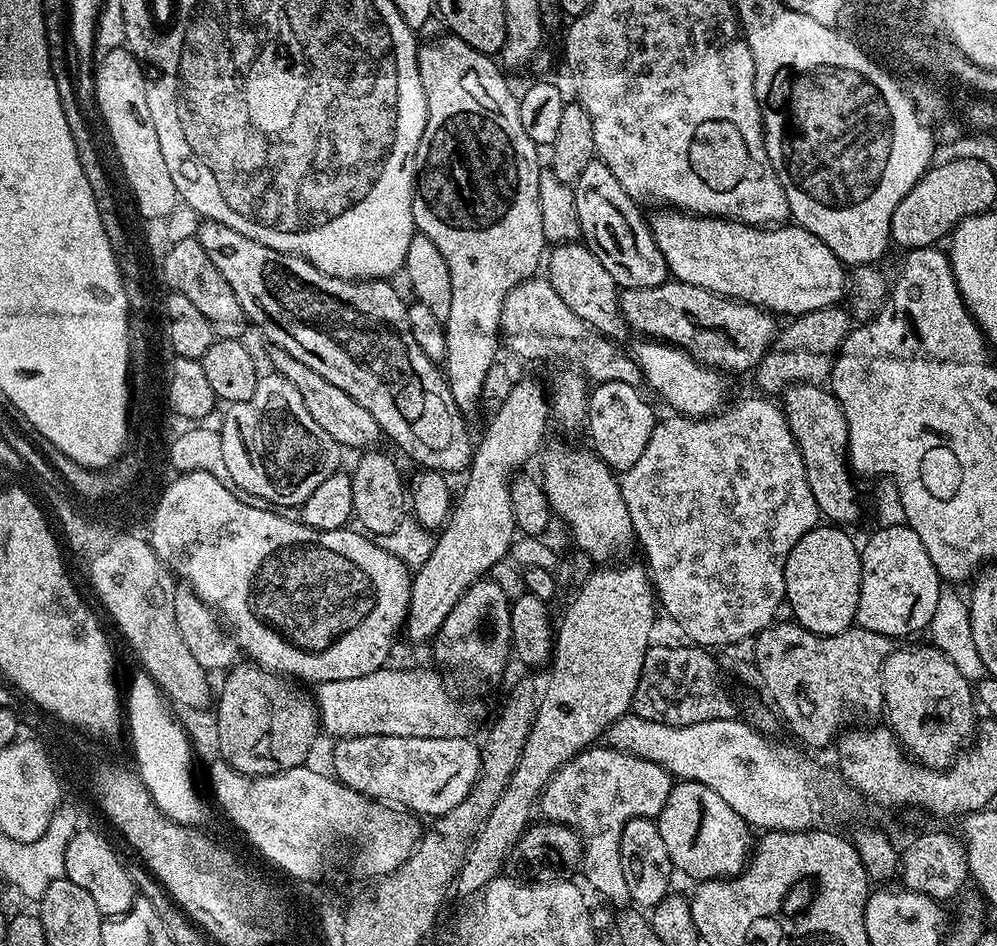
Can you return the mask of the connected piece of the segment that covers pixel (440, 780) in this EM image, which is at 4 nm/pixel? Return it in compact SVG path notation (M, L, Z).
M350 736L335 741L332 768L335 779L377 802L399 806L421 817L435 818L454 810L479 776L480 748L463 736L402 738Z

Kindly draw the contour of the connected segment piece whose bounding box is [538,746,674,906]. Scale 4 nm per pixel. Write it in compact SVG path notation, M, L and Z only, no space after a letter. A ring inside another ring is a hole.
M593 746L584 749L584 751L579 752L578 755L573 760L567 760L566 763L562 765L555 772L550 779L548 779L548 785L545 786L544 791L540 793L540 799L538 801L538 812L540 812L545 821L554 824L564 824L565 827L571 828L573 832L576 833L580 838L582 845L582 873L588 879L588 884L597 892L600 896L605 896L607 903L609 905L615 906L614 904L620 904L616 906L624 906L629 903L628 891L626 890L626 877L622 875L622 854L620 853L620 843L622 842L622 830L626 826L626 822L631 820L638 820L641 818L656 818L659 817L662 806L666 806L666 798L670 794L672 785L674 783L673 777L669 776L668 772L662 767L658 766L654 762L649 760L643 760L637 756L631 756L628 752L618 752L607 746Z

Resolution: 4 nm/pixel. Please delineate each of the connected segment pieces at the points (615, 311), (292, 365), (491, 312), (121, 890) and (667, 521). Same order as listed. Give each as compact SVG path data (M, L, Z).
M583 243L555 245L547 253L546 268L547 264L547 281L574 314L611 341L620 342L624 335L629 335L630 329L624 323L623 314L620 313L618 285L614 282L614 278L610 278L610 274L606 274L606 266L602 266L602 262L598 262L598 258L594 258L594 254L584 247Z
M273 347L271 351L271 371L277 376L286 378L296 387L298 394L302 394L302 402L306 402L306 410L310 410L310 418L314 418L314 422L318 422L318 426L322 426L322 430L326 430L326 434L330 434L330 438L334 438L336 444L345 449L360 447L363 449L365 446L375 445L372 443L376 439L381 439L380 427L378 422L374 422L370 410L362 410L362 406L358 406L358 402L354 402L354 398L350 398L346 390L338 390L338 386L326 382L322 374L314 374L310 366L302 366L302 362L286 354L286 350Z
M444 34L441 40L436 40L433 44L426 45L425 48L423 45L417 51L416 61L422 78L422 90L426 94L428 117L426 118L426 130L422 134L422 142L416 151L419 164L414 192L419 199L420 196L424 199L424 204L428 208L413 207L412 222L419 235L430 238L430 242L434 242L434 246L438 246L442 258L446 258L446 266L450 266L450 314L446 321L446 354L444 355L446 365L448 364L446 379L457 409L465 414L471 414L476 408L476 403L478 405L481 403L486 374L492 364L497 363L496 351L499 350L500 344L502 348L500 319L507 295L524 280L535 277L538 272L536 267L539 264L541 267L546 256L546 241L542 234L542 210L538 206L538 178L540 177L542 161L540 161L539 154L536 153L539 152L537 144L530 138L530 134L526 134L526 129L522 126L520 101L517 93L515 91L512 93L511 86L504 81L503 74L505 75L505 73L502 71L501 65L493 57L486 56L483 52L466 46L466 42L462 42L454 35Z
M77 831L66 848L64 876L73 880L98 906L101 917L115 918L124 916L138 899L138 889L133 873L120 861L120 856L108 845L108 840L100 832Z
M771 399L740 400L733 408L723 410L703 418L691 418L679 414L669 415L669 420L661 419L650 434L650 442L646 442L646 450L642 450L642 458L630 466L628 472L619 477L620 493L630 510L632 531L638 544L644 547L644 556L648 559L647 571L658 604L668 611L668 616L689 636L696 646L725 646L755 637L757 632L768 627L776 619L778 604L784 599L784 567L792 545L798 542L811 528L817 527L821 519L820 507L814 502L814 490L810 490L810 482L806 478L806 470L802 462L802 454L798 450L796 440L788 425L783 411L771 404Z

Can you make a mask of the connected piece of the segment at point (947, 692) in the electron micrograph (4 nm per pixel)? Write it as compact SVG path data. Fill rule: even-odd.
M935 646L928 648L897 647L886 658L882 670L882 690L884 691L884 708L888 720L892 723L891 731L906 749L907 755L925 768L946 768L962 749L973 739L978 728L978 716L972 713L974 688L969 680L958 674L958 666L939 652Z

